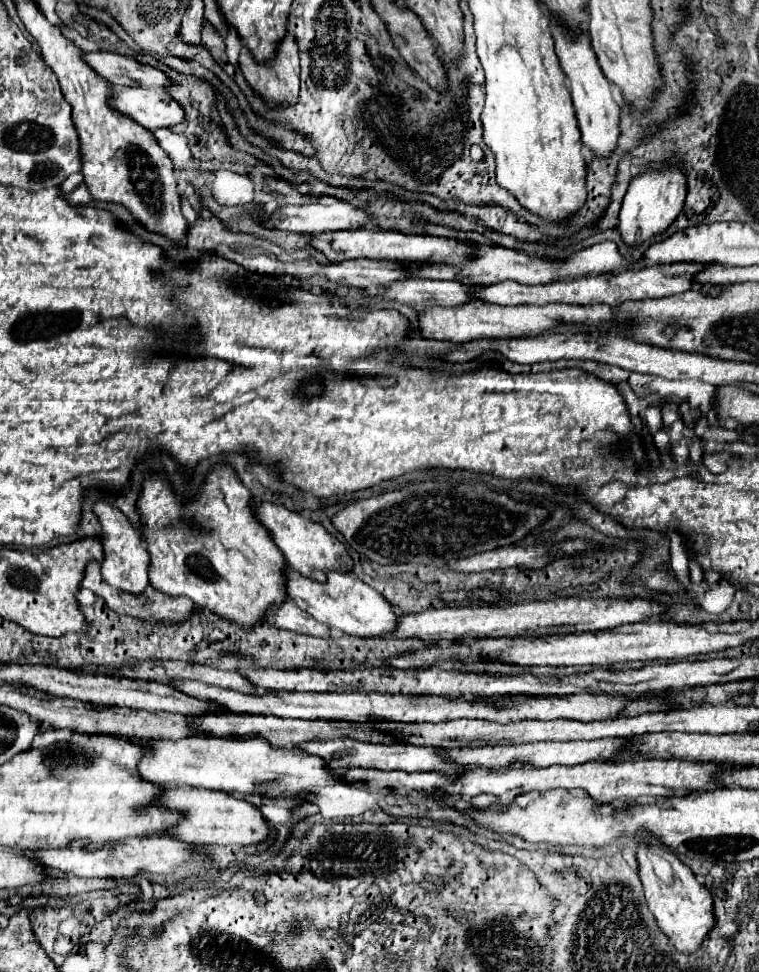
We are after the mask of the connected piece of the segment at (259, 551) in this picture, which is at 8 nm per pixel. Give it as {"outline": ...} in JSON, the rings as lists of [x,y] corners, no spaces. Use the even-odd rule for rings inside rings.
{"outline":[[[215,467],[191,505],[181,505],[163,477],[147,477],[137,501],[151,555],[149,579],[155,589],[171,597],[185,595],[195,605],[251,631],[267,617],[269,607],[287,601],[287,561],[267,527],[257,519],[251,493],[229,467]],[[193,517],[207,533],[189,531],[179,519]]]}

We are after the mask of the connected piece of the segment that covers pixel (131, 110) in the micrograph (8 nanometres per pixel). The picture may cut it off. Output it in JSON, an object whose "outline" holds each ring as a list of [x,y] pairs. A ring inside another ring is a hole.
{"outline":[[[143,87],[115,91],[111,95],[111,105],[151,131],[159,127],[173,127],[185,121],[183,107],[173,97]]]}

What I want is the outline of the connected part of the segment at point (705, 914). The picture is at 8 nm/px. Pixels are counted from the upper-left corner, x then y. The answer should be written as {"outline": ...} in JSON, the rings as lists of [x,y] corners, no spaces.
{"outline":[[[641,845],[637,851],[637,861],[639,861],[639,879],[645,887],[645,899],[649,903],[649,911],[655,915],[659,929],[667,935],[667,939],[671,941],[671,945],[675,949],[679,949],[681,953],[695,953],[695,949],[699,949],[699,945],[707,939],[707,933],[711,933],[711,929],[715,927],[715,913],[713,913],[713,897],[711,891],[697,881],[697,877],[693,875],[693,871],[683,865],[673,853],[663,851],[661,853],[663,859],[667,859],[675,871],[677,883],[673,887],[667,887],[653,871],[651,861],[647,857],[647,849]]]}

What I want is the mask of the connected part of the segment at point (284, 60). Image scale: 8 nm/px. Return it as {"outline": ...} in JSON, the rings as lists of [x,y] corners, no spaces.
{"outline":[[[287,33],[281,41],[279,47],[275,49],[275,57],[271,61],[255,61],[255,57],[251,57],[251,51],[247,47],[241,49],[239,55],[239,67],[245,75],[245,79],[249,81],[249,85],[265,97],[265,101],[269,101],[269,105],[283,105],[283,103],[295,103],[297,101],[297,93],[299,93],[299,49],[295,45],[295,37],[291,37],[291,33]]]}

